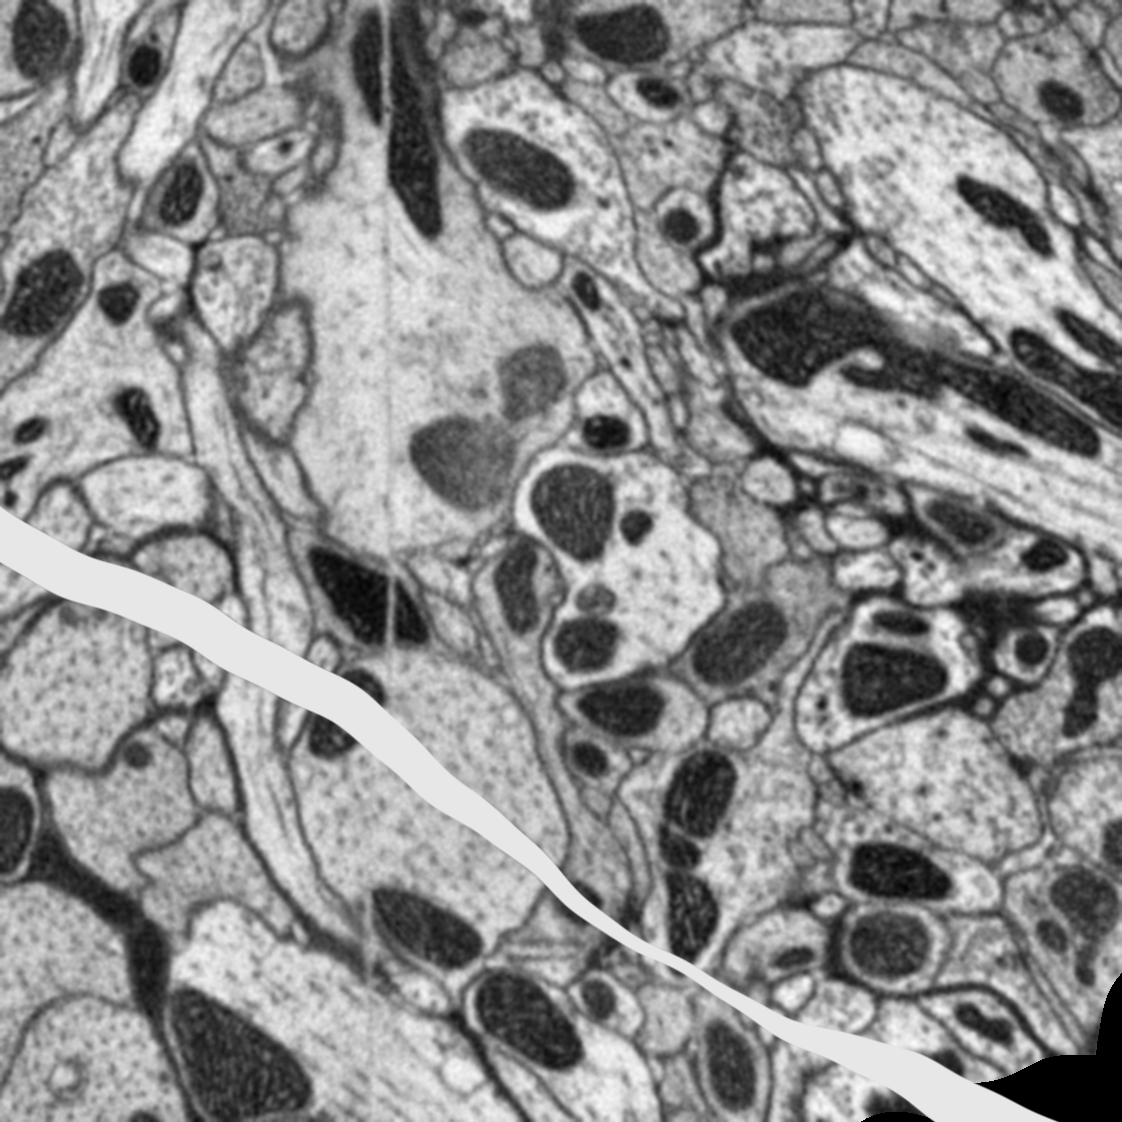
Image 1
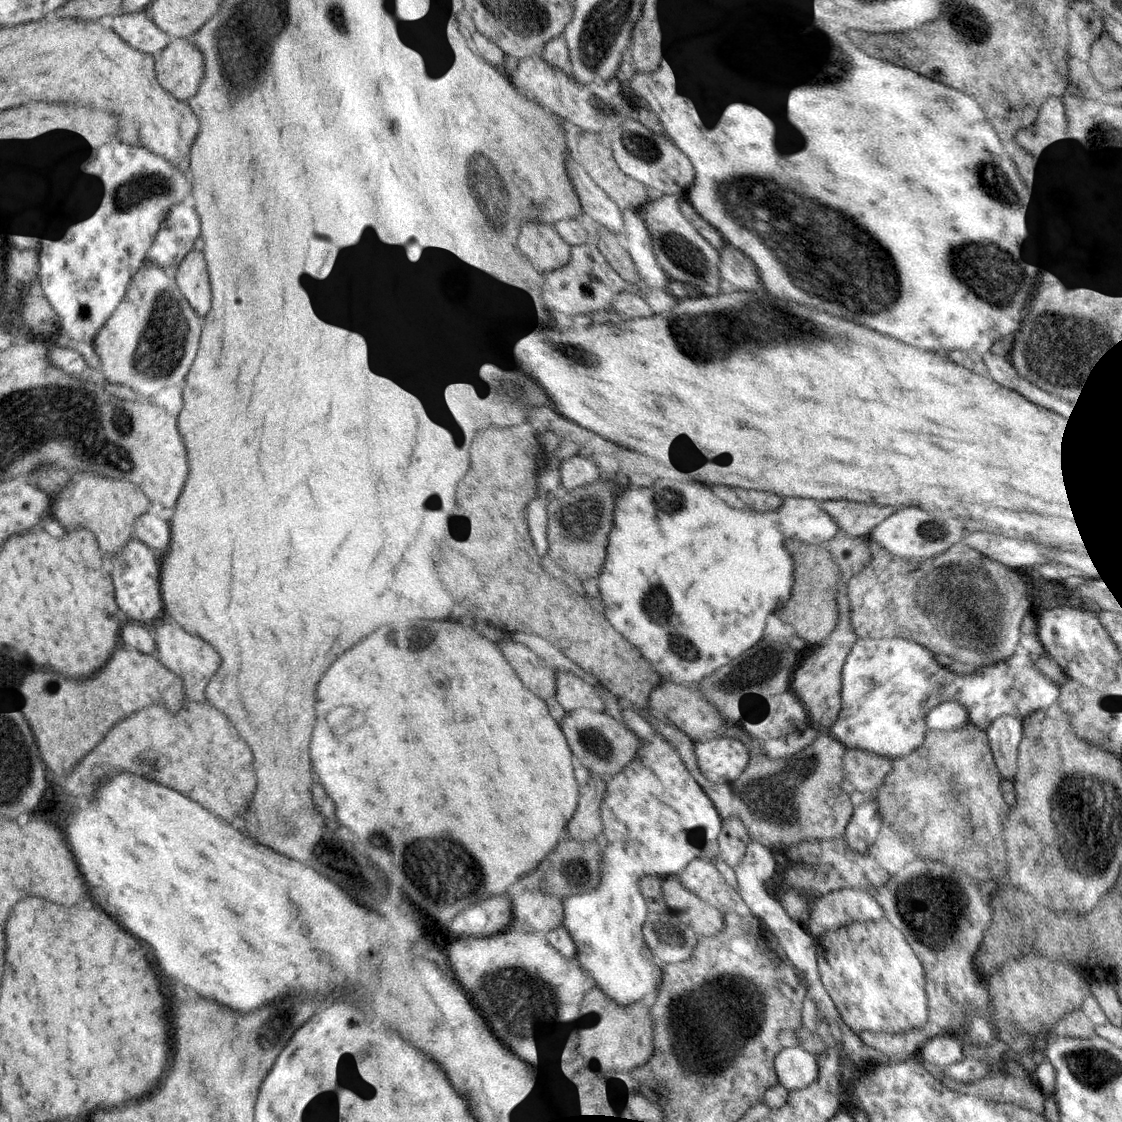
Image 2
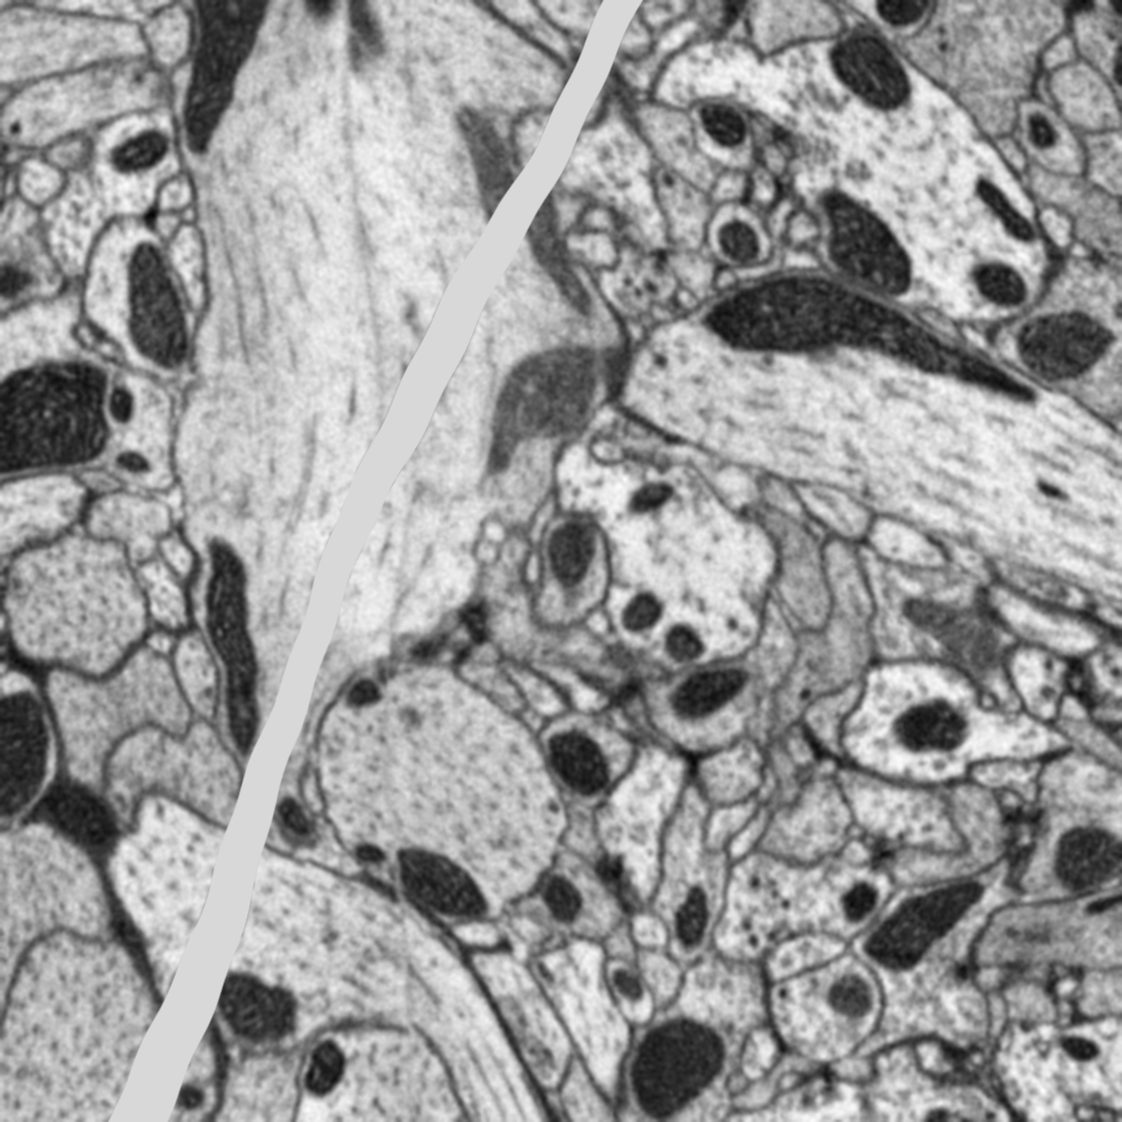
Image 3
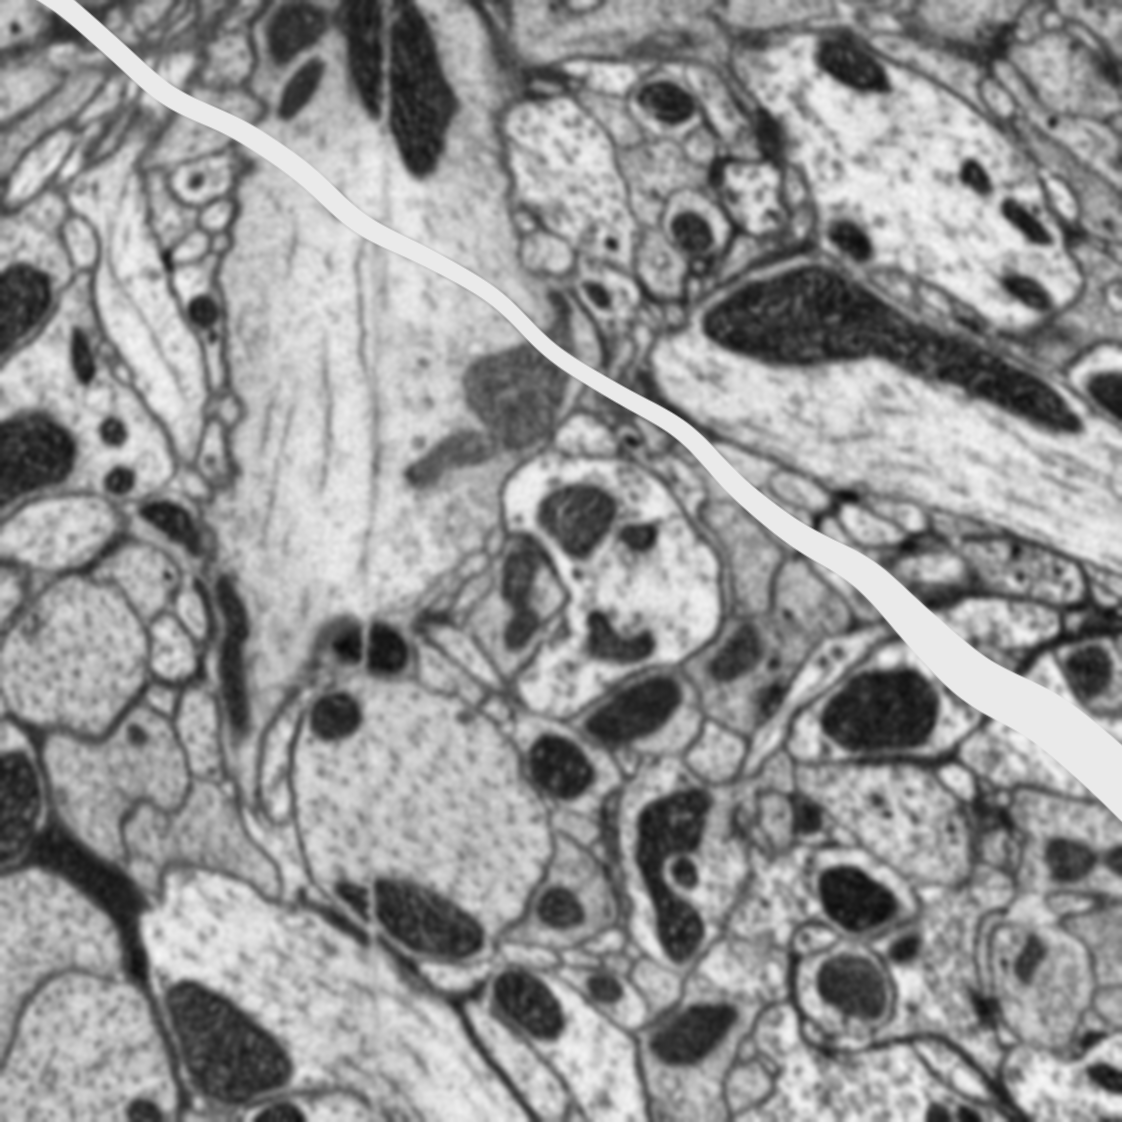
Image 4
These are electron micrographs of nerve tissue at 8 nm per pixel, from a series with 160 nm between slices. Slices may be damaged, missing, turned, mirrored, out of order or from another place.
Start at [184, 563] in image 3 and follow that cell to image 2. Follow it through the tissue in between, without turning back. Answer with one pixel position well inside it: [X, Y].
[155, 535]

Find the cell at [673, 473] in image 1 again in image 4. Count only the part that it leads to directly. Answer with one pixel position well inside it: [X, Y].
[645, 592]

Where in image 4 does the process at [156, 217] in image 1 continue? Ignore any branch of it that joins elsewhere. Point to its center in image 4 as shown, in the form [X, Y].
[172, 221]

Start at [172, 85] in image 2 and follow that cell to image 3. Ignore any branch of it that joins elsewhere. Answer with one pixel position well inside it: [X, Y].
[168, 35]

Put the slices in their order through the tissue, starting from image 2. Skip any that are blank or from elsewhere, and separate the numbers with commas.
2, 3, 4, 1

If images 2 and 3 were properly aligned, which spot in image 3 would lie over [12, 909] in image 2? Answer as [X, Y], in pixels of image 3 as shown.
[13, 921]

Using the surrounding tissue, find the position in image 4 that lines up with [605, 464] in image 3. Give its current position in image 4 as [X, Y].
[574, 460]

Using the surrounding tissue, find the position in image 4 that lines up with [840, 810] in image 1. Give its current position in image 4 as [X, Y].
[818, 841]

